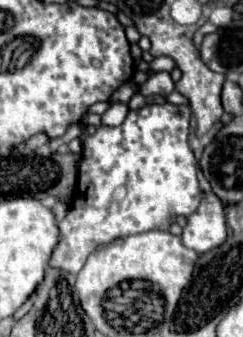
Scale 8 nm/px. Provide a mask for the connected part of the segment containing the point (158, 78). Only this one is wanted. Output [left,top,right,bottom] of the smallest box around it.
[137,72,175,94]

